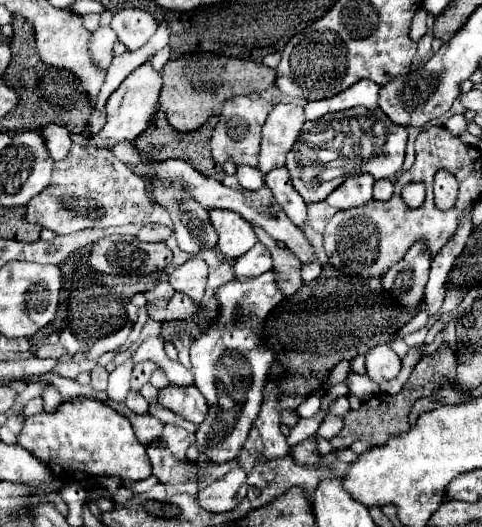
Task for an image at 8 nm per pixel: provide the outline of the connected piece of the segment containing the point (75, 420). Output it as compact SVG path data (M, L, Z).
M76 397L74 401L62 403L56 413L40 413L34 417L28 417L24 421L24 427L18 435L18 445L26 447L40 463L44 463L56 479L60 481L86 481L92 477L106 477L106 475L118 475L122 479L146 479L152 475L150 461L146 457L144 445L136 439L132 425L126 415L116 413L108 403L102 403L92 397Z

